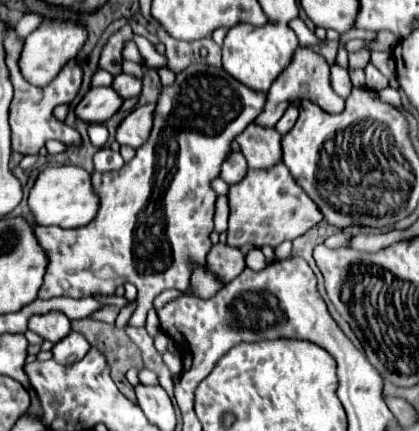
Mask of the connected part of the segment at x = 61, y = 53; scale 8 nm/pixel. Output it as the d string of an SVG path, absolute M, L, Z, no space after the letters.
M68 21L42 23L24 41L20 69L22 69L22 75L26 77L26 81L30 81L32 85L38 85L38 87L46 87L60 73L60 69L66 65L66 61L76 57L76 53L80 51L80 47L86 41L86 35L88 33L80 23L68 23Z

